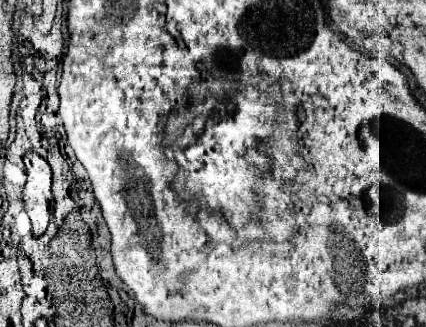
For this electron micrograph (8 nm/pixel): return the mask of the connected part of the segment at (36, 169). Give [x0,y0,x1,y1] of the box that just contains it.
[24,151,52,237]

